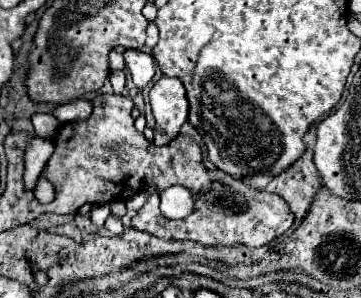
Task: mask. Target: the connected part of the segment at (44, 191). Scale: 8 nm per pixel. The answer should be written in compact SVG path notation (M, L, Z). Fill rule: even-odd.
M41 177L39 181L37 181L37 185L35 185L35 197L37 197L37 201L39 203L51 203L53 199L55 199L55 191L53 191L53 185L45 179L45 177Z

